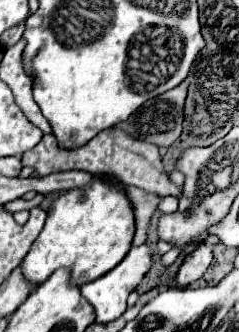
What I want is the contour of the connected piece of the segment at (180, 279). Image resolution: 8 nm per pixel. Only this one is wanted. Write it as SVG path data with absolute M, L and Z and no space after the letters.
M207 245L197 247L191 255L187 255L187 259L183 261L183 267L179 267L179 273L175 277L175 283L179 287L187 287L191 283L195 283L197 279L201 279L207 271L207 267L211 265L211 249Z

